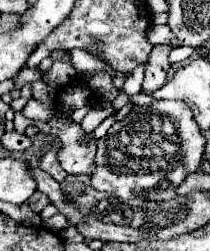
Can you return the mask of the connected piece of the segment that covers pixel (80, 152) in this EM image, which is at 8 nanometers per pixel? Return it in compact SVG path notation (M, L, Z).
M63 125L63 133L59 135L63 141L57 159L65 173L69 175L83 175L93 171L93 157L95 157L95 137L93 133L85 133L81 125Z

